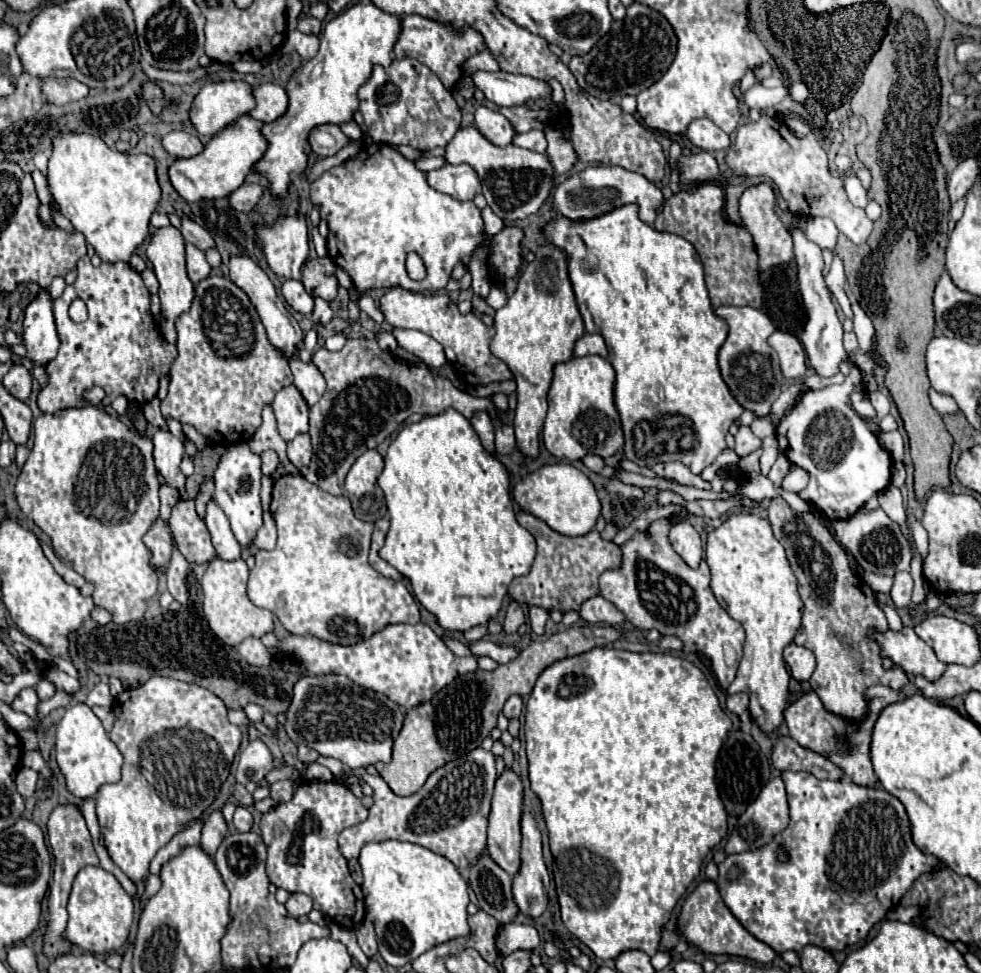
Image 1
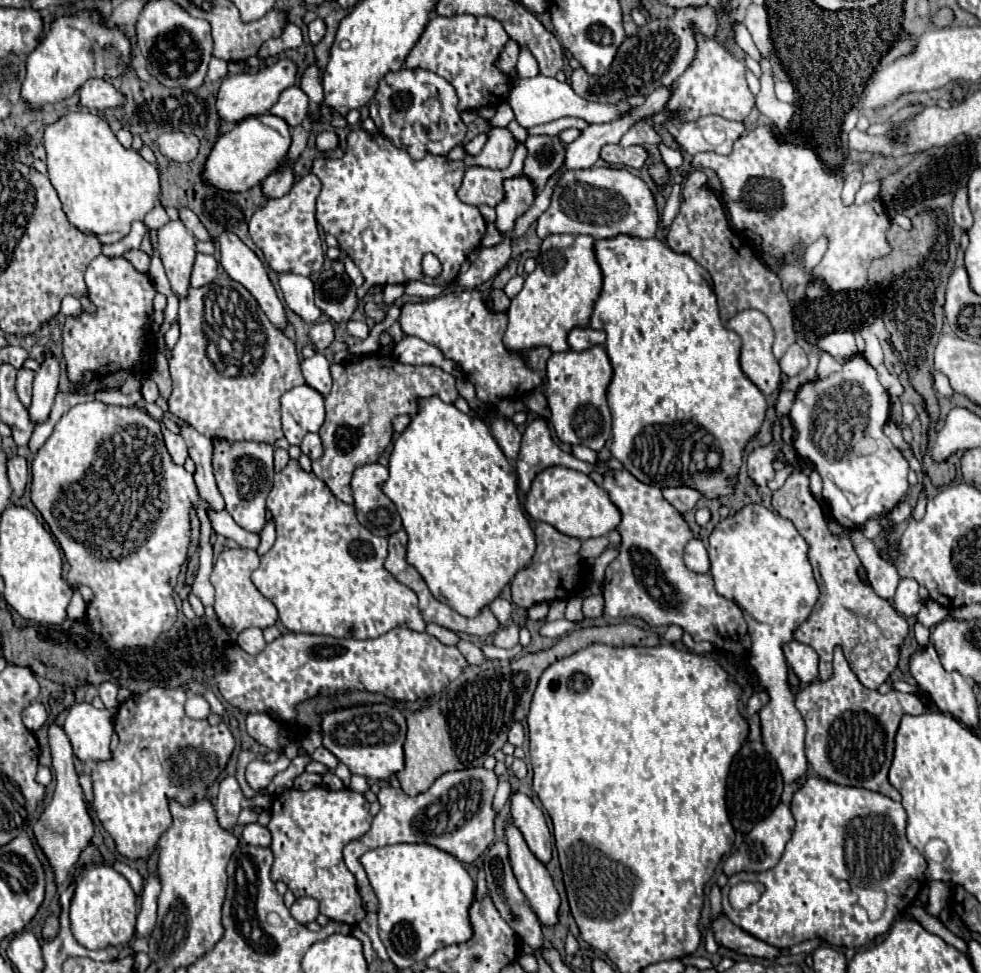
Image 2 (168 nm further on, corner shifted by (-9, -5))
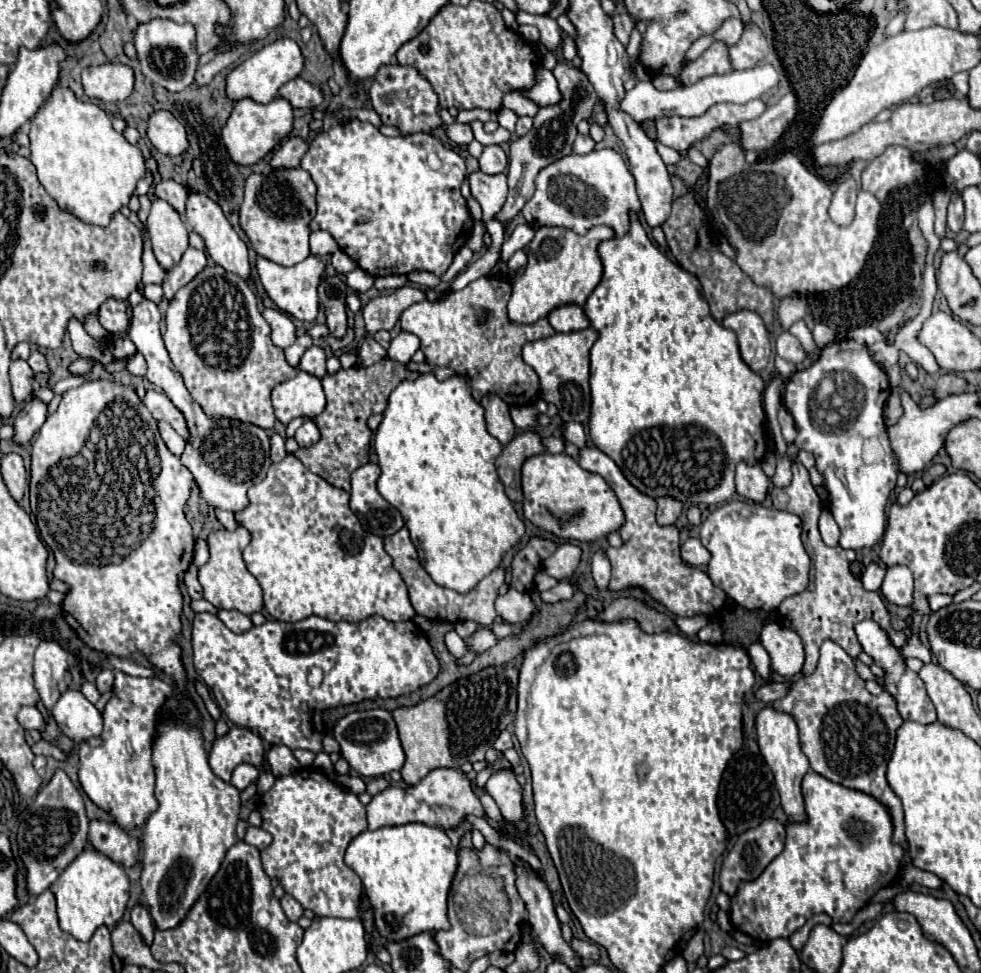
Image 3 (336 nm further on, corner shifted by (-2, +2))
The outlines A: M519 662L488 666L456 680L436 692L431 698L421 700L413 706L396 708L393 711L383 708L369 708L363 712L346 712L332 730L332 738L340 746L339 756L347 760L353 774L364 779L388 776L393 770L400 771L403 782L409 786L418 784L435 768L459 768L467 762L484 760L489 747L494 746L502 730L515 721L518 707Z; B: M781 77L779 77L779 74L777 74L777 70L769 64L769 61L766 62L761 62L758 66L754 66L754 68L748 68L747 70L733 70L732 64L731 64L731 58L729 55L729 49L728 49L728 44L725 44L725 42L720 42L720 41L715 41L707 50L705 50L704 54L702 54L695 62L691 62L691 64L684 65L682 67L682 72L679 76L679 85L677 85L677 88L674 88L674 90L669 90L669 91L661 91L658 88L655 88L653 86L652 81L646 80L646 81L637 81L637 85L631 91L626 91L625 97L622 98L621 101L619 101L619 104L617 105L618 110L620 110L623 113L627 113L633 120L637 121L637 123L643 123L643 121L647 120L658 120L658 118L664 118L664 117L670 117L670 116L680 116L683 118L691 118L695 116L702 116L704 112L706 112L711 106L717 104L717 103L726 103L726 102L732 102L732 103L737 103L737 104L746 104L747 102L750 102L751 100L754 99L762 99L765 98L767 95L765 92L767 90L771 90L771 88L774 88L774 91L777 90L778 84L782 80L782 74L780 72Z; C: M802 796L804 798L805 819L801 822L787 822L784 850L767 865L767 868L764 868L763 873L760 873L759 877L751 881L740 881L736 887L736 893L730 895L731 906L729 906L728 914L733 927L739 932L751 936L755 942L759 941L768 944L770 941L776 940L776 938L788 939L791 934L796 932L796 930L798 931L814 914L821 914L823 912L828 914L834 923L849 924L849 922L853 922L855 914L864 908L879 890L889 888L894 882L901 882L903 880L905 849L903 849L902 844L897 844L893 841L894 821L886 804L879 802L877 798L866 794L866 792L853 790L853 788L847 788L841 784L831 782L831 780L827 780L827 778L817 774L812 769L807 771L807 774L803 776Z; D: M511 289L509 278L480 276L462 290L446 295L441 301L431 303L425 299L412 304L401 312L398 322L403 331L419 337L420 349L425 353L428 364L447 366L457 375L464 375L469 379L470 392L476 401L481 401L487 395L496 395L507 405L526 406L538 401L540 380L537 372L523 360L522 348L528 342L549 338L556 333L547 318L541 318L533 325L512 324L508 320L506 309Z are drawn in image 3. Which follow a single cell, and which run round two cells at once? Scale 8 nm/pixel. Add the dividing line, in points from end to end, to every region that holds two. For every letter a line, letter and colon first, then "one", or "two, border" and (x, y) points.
A: two, border (392, 711), (404, 754), (400, 770)
B: two, border (732, 70), (723, 74), (706, 75), (688, 85), (679, 84)
C: one
D: one

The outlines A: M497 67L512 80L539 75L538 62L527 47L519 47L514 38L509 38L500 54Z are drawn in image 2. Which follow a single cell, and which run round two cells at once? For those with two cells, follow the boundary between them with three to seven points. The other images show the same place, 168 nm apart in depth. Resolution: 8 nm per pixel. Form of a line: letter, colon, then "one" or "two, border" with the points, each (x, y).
A: two, border (521, 48), (518, 51), (515, 62), (517, 77)

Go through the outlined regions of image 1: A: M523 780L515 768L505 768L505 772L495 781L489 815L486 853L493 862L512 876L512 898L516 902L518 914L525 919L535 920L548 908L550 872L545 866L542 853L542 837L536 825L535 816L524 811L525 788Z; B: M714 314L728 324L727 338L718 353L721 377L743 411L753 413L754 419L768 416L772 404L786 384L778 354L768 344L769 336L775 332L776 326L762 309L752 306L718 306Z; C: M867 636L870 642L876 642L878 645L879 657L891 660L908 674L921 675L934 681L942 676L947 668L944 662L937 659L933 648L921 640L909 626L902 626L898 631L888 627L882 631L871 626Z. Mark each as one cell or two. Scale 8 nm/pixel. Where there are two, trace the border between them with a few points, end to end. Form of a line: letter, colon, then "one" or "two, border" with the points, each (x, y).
A: two, border (523, 810), (520, 818), (520, 863), (518, 870), (512, 877)
B: one
C: one

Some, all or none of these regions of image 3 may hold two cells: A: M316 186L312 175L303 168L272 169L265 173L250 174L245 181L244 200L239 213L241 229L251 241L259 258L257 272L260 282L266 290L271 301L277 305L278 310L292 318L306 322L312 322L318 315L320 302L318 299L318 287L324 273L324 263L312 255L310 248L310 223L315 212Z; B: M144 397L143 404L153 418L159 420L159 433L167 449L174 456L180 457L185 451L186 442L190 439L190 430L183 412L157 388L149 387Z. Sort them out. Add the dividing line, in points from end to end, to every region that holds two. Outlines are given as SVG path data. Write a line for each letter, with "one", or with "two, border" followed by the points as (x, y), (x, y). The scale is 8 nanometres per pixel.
A: two, border (311, 255), (293, 265), (287, 266), (276, 263), (266, 257), (259, 257)
B: two, border (159, 420), (167, 422), (185, 443)

